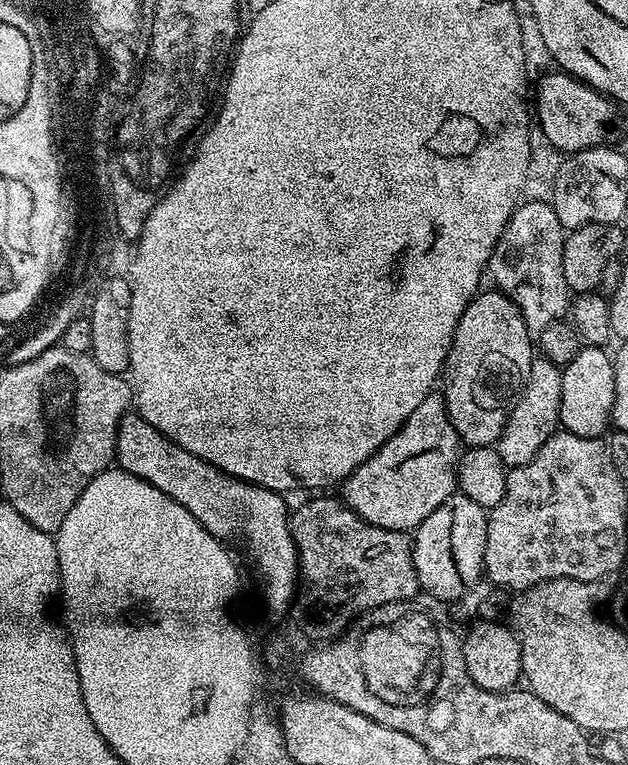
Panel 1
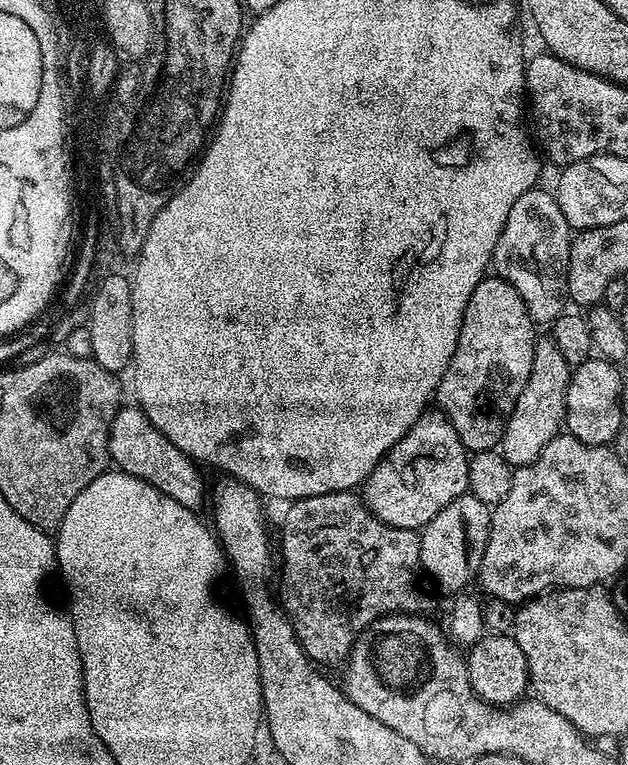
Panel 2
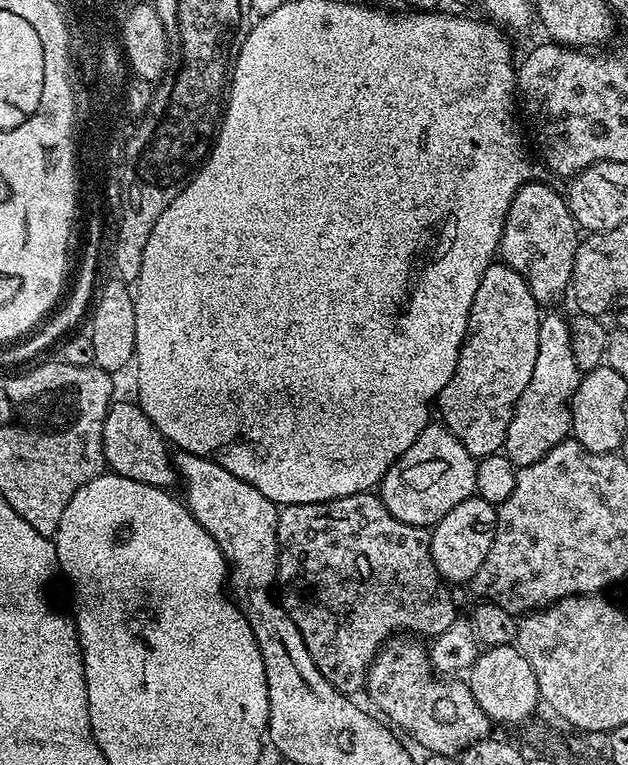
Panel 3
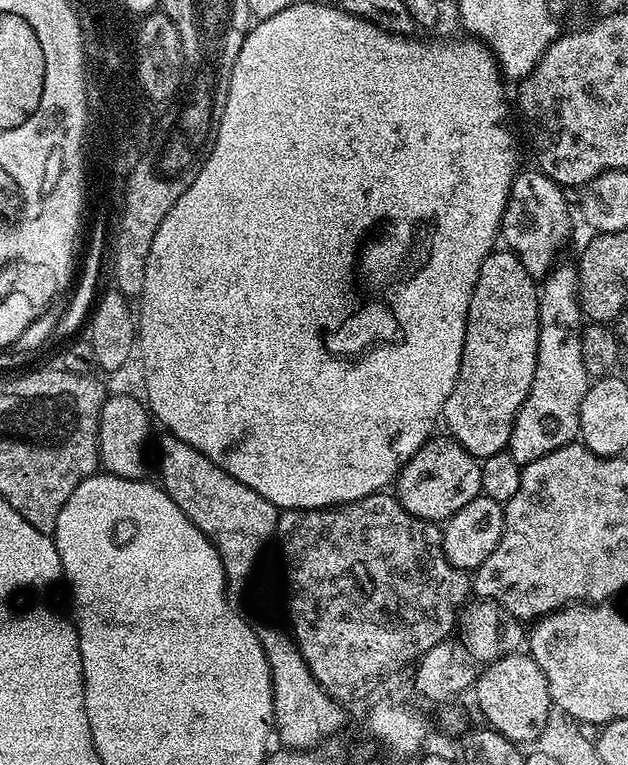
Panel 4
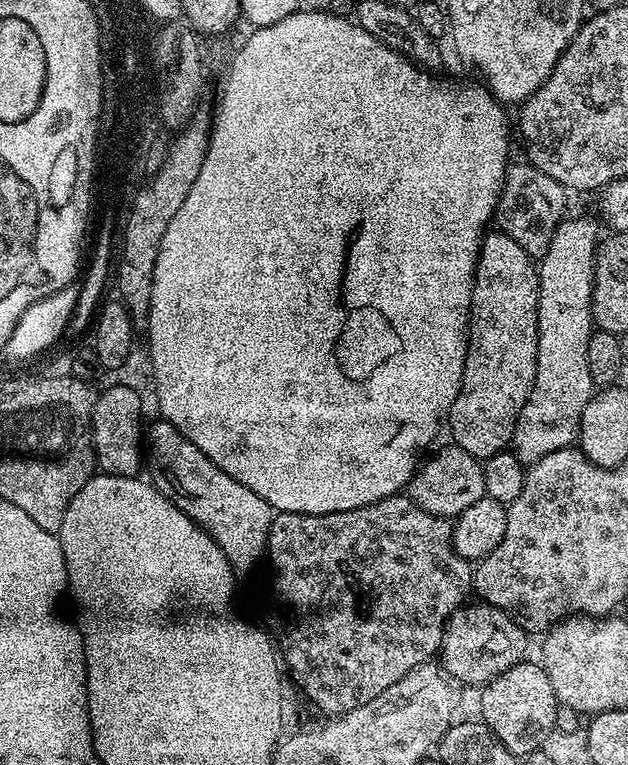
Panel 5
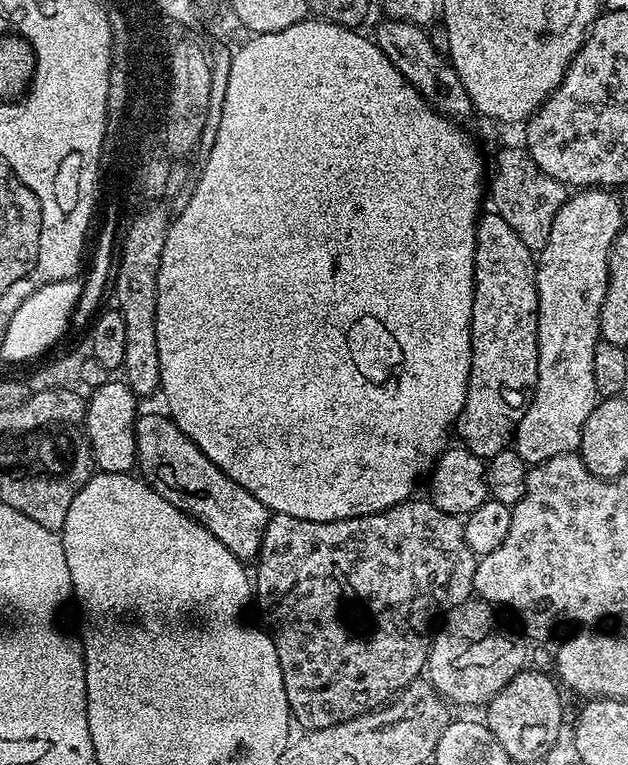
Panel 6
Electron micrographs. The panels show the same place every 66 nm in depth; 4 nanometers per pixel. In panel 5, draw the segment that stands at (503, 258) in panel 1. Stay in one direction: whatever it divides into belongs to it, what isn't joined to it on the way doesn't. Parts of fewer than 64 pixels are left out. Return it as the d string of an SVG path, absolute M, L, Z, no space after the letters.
M509 163L508 172L504 175L504 188L496 204L495 223L499 231L514 238L514 242L518 242L518 246L522 246L528 256L542 257L546 254L560 221L565 219L564 195L566 189L533 164Z

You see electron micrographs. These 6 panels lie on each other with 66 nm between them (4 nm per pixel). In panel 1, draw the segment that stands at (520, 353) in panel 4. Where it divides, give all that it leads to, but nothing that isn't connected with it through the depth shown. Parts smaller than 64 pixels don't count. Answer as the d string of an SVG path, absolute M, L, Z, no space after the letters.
M481 291L466 306L456 327L456 333L448 351L446 371L442 376L442 388L444 384L442 395L446 402L448 417L461 443L468 448L493 447L500 439L505 422L526 386L526 378L530 374L530 366L534 359L534 340L533 337L532 340L528 337L531 336L530 329L525 326L518 306L503 292L491 291Z

